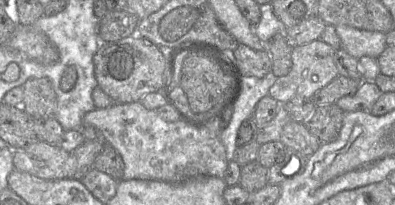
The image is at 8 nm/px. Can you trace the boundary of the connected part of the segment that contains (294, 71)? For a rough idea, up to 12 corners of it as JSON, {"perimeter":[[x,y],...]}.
{"perimeter":[[321,39],[292,49],[292,67],[268,95],[281,104],[338,77],[336,51]]}

